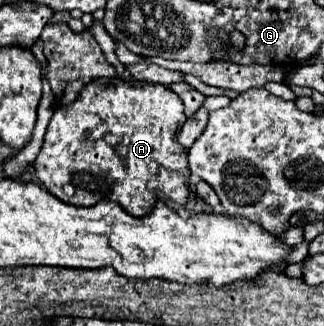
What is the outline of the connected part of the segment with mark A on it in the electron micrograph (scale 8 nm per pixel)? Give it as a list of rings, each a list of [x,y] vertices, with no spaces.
[[[99,78],[87,84],[75,102],[55,110],[47,126],[43,148],[33,164],[35,174],[55,198],[71,206],[95,206],[101,200],[113,200],[119,202],[127,214],[143,218],[153,212],[157,202],[163,202],[177,212],[187,204],[191,174],[187,150],[177,142],[183,118],[187,118],[183,114],[183,102],[167,86]]]

